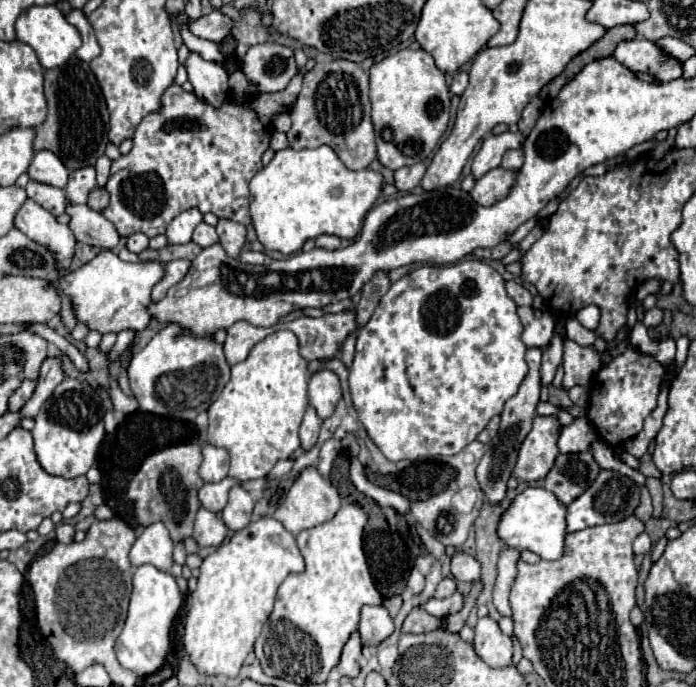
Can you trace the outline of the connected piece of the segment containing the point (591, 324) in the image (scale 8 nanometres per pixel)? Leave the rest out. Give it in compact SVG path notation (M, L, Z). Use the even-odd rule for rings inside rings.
M590 305L590 307L584 307L582 311L578 311L576 319L578 319L586 329L596 329L598 319L600 319L600 311L598 311L598 307Z

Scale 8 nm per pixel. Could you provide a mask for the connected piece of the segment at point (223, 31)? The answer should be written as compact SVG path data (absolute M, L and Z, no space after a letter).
M212 11L208 15L202 15L198 21L188 21L190 29L194 31L194 35L210 39L214 43L220 43L232 29L232 21L230 17L222 15L220 11Z

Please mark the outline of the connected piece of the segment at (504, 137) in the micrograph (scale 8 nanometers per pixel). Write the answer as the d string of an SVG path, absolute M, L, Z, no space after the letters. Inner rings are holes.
M500 133L500 135L488 135L480 147L480 151L476 153L474 161L472 161L472 175L478 179L484 173L488 173L490 169L500 167L502 155L510 149L520 149L524 143L524 135L522 133Z

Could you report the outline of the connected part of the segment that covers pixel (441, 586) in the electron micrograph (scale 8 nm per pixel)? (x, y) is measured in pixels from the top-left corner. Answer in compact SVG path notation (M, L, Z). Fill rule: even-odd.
M442 579L442 581L438 583L436 597L438 597L438 599L444 599L444 597L450 597L454 591L456 591L456 581L454 581L454 579Z

